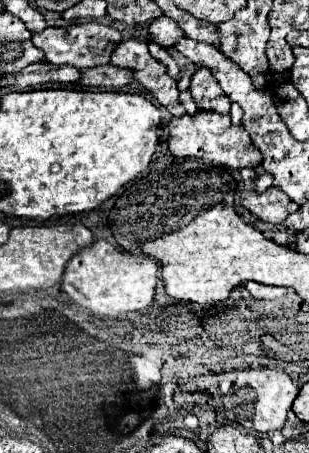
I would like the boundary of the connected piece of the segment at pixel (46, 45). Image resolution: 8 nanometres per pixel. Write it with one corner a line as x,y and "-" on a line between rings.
99,22
69,26
69,28
45,28
39,34
33,34
33,44
45,52
45,60
55,66
75,66
75,68
91,68
111,62
111,54
121,42
121,34
115,28
103,26

